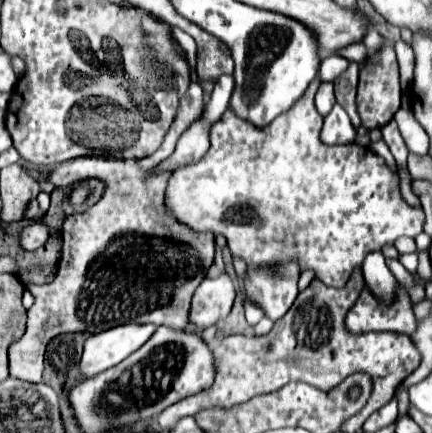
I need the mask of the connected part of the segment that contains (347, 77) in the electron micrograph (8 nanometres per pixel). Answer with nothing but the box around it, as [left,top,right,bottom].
[334,63,362,129]

